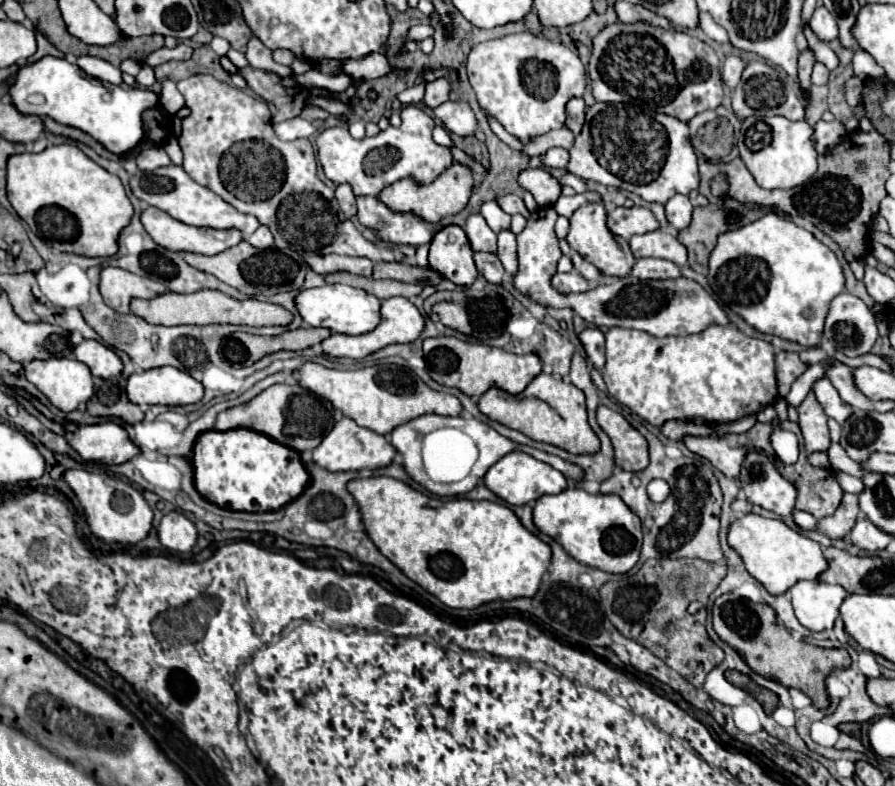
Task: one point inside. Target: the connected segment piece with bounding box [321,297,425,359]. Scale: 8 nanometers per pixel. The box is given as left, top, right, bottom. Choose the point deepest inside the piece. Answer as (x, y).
(400, 322)

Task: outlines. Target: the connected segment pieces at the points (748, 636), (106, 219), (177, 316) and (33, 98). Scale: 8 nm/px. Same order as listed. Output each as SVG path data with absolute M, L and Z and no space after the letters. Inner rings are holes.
M733 593L717 597L711 615L713 615L715 633L729 647L733 647L755 673L759 673L765 679L779 681L785 687L795 687L803 691L819 709L825 709L829 705L825 693L825 677L831 671L843 669L845 665L851 663L851 657L845 649L823 649L797 641L783 625L777 623L777 615L769 605L753 603Z
M51 145L37 155L11 155L7 159L7 199L17 215L47 245L85 257L115 255L119 231L133 215L121 181L73 145Z
M201 289L189 295L181 293L163 293L153 299L133 299L129 305L131 313L145 319L147 323L153 325L209 325L209 323L233 323L233 325L289 325L293 315L273 303L263 303L257 299L233 299L221 291L211 291L211 289Z
M43 57L31 65L21 67L15 73L13 85L9 87L11 103L19 113L25 115L47 115L57 123L81 129L97 139L107 151L123 155L131 151L143 137L141 113L157 107L159 97L149 89L111 85L85 75L75 63L57 57Z

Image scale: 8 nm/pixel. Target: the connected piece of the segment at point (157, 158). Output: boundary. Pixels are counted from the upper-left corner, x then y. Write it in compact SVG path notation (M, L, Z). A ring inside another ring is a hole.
M149 147L149 149L143 149L139 155L137 155L137 167L141 171L153 171L157 167L165 167L165 165L171 165L167 153L161 149L161 147Z

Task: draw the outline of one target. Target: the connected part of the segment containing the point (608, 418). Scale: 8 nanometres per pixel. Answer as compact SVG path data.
M599 405L597 423L609 435L615 449L615 463L621 465L621 469L641 471L645 465L649 465L649 449L645 437L633 429L621 413Z

